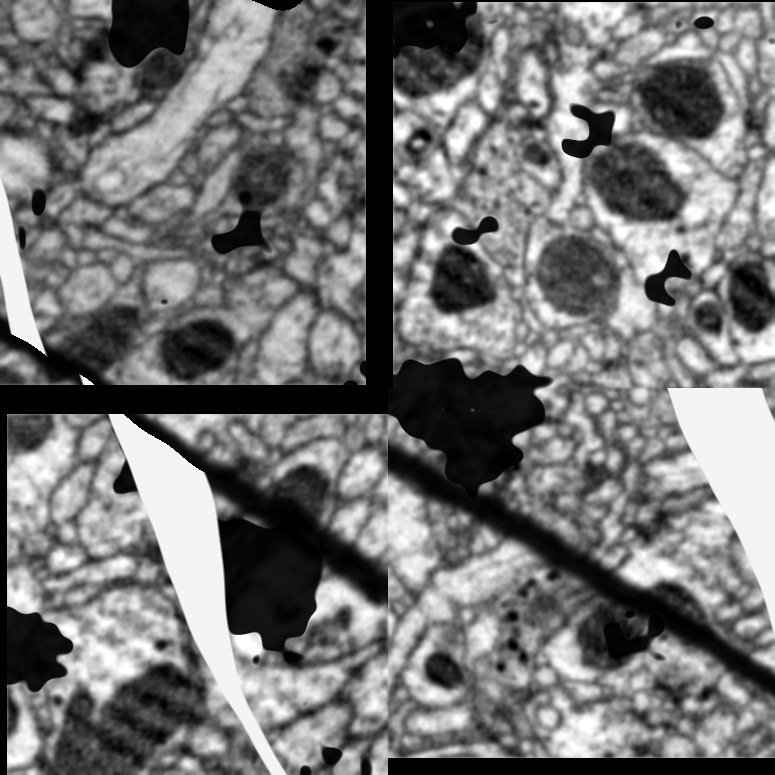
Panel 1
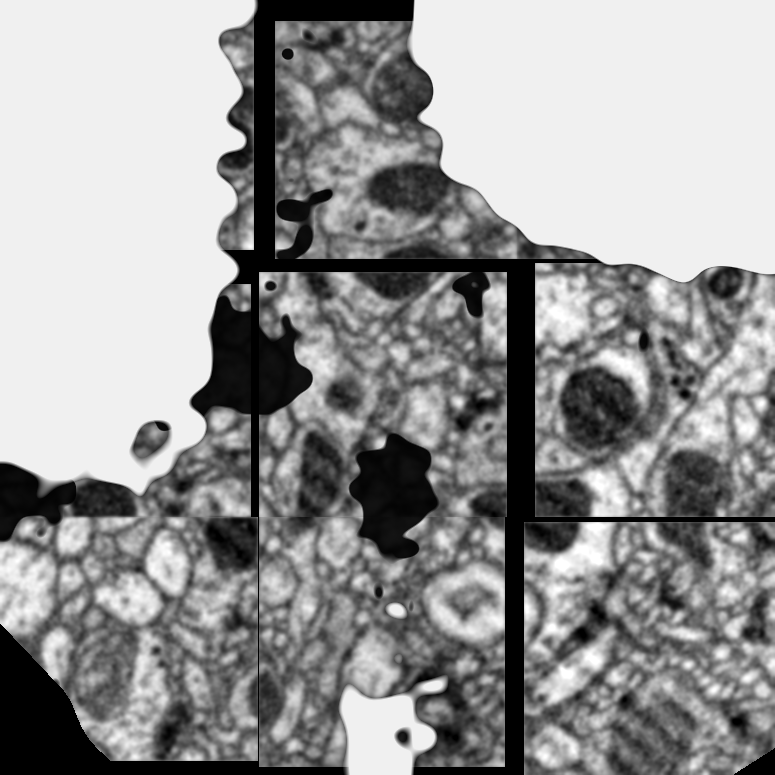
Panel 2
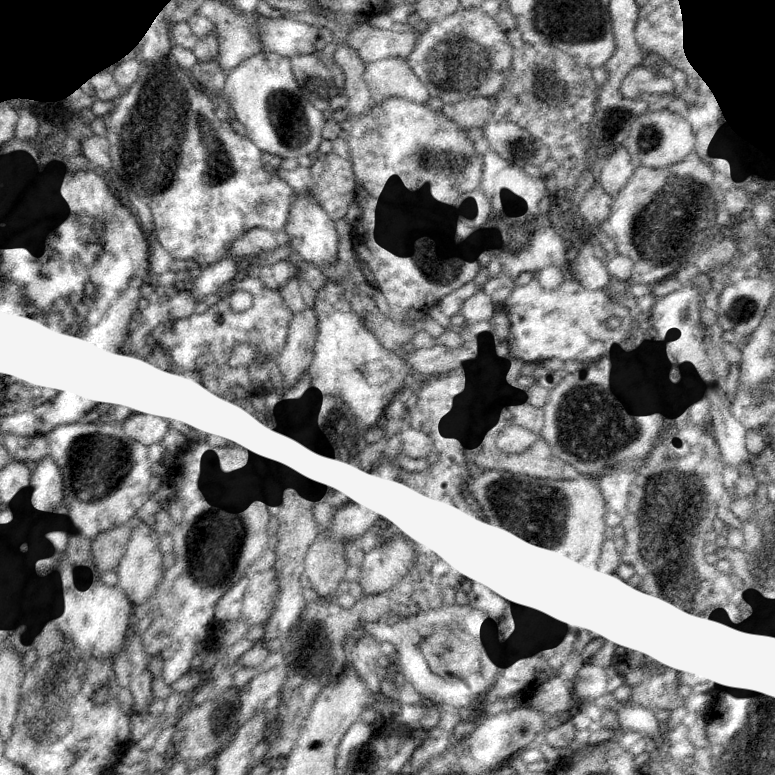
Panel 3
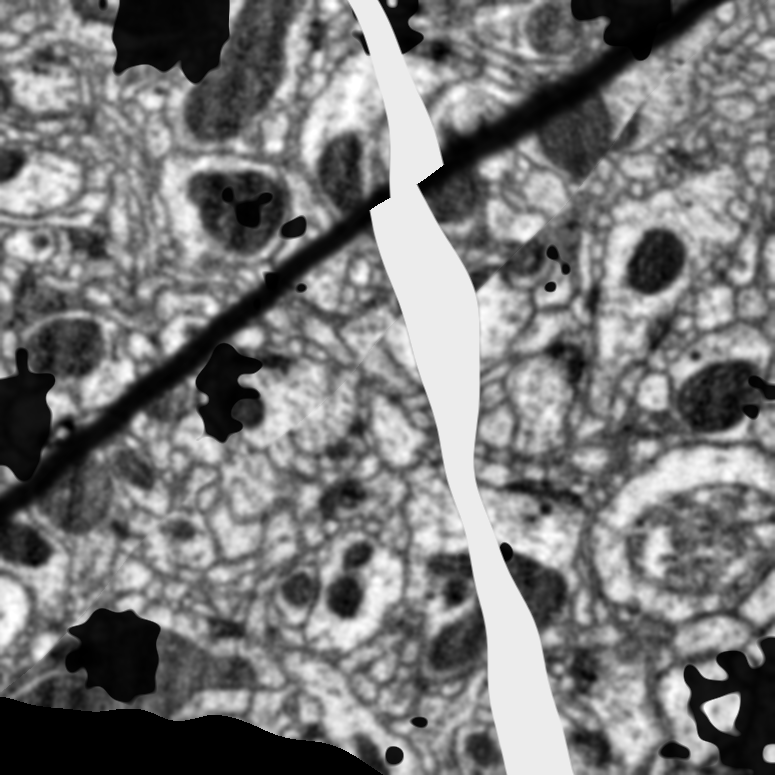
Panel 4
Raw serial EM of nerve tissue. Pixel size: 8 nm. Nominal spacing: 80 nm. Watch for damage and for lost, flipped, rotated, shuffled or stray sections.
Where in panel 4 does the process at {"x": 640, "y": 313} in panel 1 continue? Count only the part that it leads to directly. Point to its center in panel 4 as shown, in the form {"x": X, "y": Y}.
{"x": 238, "y": 539}

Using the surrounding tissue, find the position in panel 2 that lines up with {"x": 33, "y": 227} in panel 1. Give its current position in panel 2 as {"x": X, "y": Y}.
{"x": 420, "y": 561}

